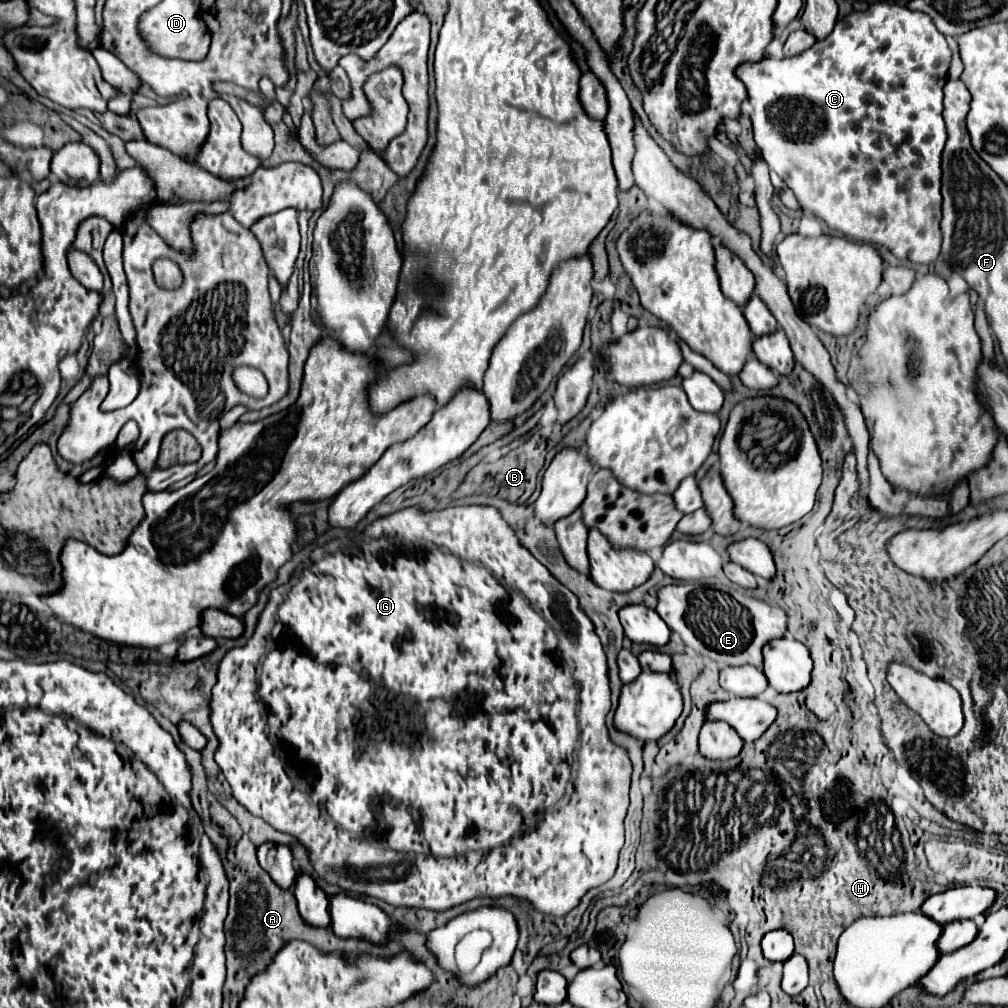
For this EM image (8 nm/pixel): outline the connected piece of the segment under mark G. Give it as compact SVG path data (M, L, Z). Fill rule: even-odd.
M470 505L422 513L418 507L410 507L374 523L376 529L372 525L366 527L366 535L362 533L356 537L360 543L356 543L350 553L348 549L330 553L304 569L302 579L290 589L290 595L287 595L289 585L273 589L248 645L226 653L218 669L218 683L212 689L210 703L212 727L220 739L214 759L238 803L252 815L262 817L276 831L296 837L310 851L318 875L346 891L366 893L384 899L390 905L432 911L446 911L476 897L510 895L528 899L538 911L546 911L548 915L566 915L566 911L572 911L580 903L588 889L606 883L614 875L618 853L624 845L624 815L630 801L628 789L632 763L626 751L610 741L604 723L610 711L610 687L602 643L598 635L594 635L590 619L580 611L576 597L566 587L558 585L546 567L518 543L514 531L510 531L498 509ZM412 543L426 543L426 547L432 549L414 549ZM492 611L502 625L492 625ZM260 665L262 673L258 677L256 671ZM574 751L580 779L574 779L570 801L558 809L554 805L562 799L564 787L570 781L570 761Z

